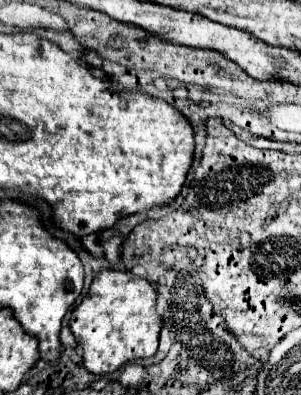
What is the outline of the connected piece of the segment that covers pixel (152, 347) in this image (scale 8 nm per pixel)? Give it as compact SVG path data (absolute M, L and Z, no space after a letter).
M103 270L91 284L89 294L71 312L69 326L83 348L83 364L93 374L115 372L127 362L153 356L159 344L161 316L155 310L155 288L141 276L121 270Z

